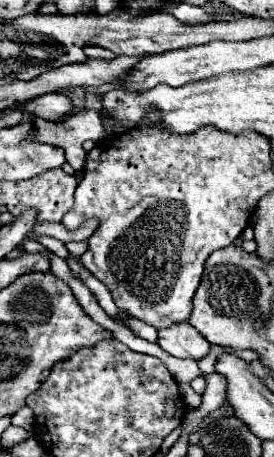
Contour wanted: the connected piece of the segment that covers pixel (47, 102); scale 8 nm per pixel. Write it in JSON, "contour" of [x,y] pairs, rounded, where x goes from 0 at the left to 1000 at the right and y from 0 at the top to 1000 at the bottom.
{"contour":[[[190,201],[190,206],[161,206],[131,219],[117,219],[109,228],[80,228],[88,249],[102,249],[102,258],[153,258],[168,267],[219,267],[234,263],[248,249],[263,249],[263,223],[248,210],[219,206],[219,201]]]}

